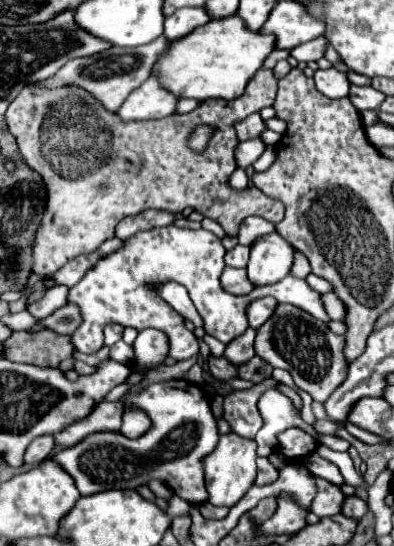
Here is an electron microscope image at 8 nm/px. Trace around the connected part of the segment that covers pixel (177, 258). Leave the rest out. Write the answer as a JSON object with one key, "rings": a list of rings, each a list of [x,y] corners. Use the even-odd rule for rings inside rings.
{"rings":[[[169,225],[169,227],[139,231],[137,235],[129,237],[125,241],[123,249],[103,257],[69,293],[69,301],[77,303],[81,307],[81,313],[83,313],[83,323],[71,335],[71,341],[73,341],[75,349],[79,349],[81,353],[99,351],[101,345],[103,345],[103,327],[105,327],[105,323],[119,323],[123,327],[135,327],[137,331],[147,329],[147,327],[155,327],[155,329],[165,331],[167,337],[169,337],[169,345],[171,345],[169,357],[173,357],[175,361],[195,357],[197,355],[197,337],[183,327],[183,317],[167,301],[163,301],[163,297],[159,293],[155,293],[155,287],[163,285],[163,283],[169,283],[169,281],[177,281],[177,283],[187,287],[187,291],[191,295],[191,301],[197,303],[197,311],[203,317],[205,331],[209,335],[213,335],[215,339],[219,339],[221,343],[231,343],[235,337],[243,335],[245,329],[249,327],[247,317],[245,317],[245,307],[249,305],[249,297],[235,297],[235,295],[221,289],[219,275],[225,267],[223,255],[225,255],[225,247],[221,245],[219,237],[205,231],[205,229],[193,231],[193,229],[181,229],[181,227]]]}

